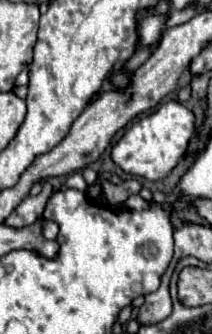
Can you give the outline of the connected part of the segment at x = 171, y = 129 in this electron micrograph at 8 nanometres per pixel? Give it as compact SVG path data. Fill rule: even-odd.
M168 101L156 107L150 115L136 121L124 133L124 137L112 149L112 159L116 165L120 165L130 175L152 179L152 181L164 179L186 155L194 133L196 133L194 113L178 101Z

